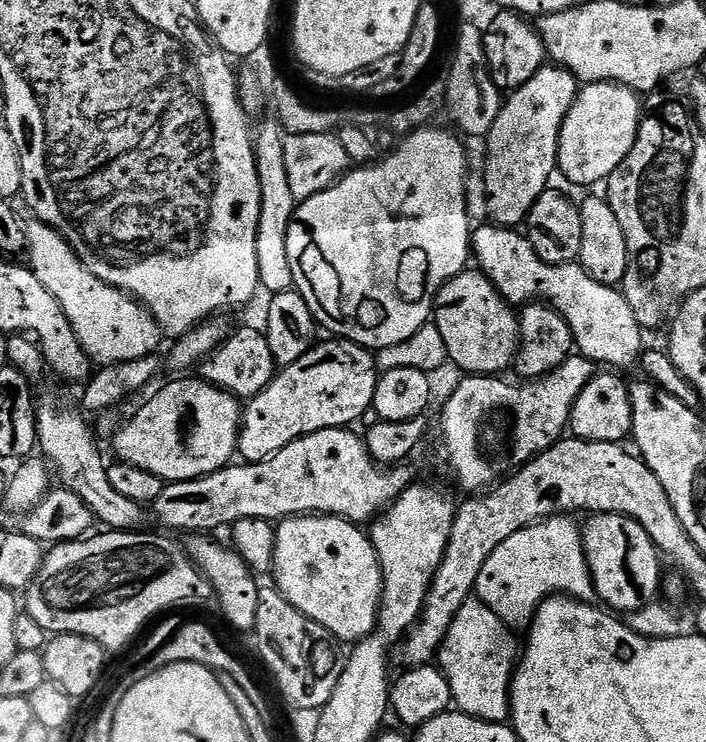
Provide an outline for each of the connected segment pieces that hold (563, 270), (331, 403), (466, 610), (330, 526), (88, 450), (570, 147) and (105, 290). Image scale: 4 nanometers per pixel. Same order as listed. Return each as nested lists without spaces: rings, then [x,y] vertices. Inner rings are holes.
[[[480,226],[472,234],[471,255],[478,263],[479,271],[483,272],[488,280],[498,290],[498,294],[505,302],[513,306],[523,306],[533,302],[547,302],[570,326],[572,338],[579,355],[588,360],[596,361],[597,365],[604,366],[609,364],[609,369],[620,370],[616,368],[628,368],[632,363],[641,359],[646,345],[640,335],[642,329],[640,323],[634,318],[634,310],[630,310],[630,302],[626,302],[623,291],[619,287],[603,284],[594,278],[585,268],[580,267],[579,263],[570,263],[562,265],[547,264],[538,256],[534,246],[528,240],[527,235],[519,231],[502,228],[499,226]]]
[[[328,338],[325,344],[323,342],[313,344],[309,352],[298,358],[298,362],[283,365],[273,376],[272,381],[247,401],[240,425],[239,459],[257,464],[278,454],[286,446],[290,446],[290,442],[301,440],[302,437],[314,434],[318,430],[348,428],[352,424],[355,425],[367,408],[372,406],[377,379],[378,365],[375,355],[360,344],[339,338]]]
[[[475,598],[468,600],[461,610],[458,610],[436,659],[437,667],[450,686],[453,705],[457,711],[480,721],[492,721],[495,724],[505,723],[509,719],[512,674],[520,654],[520,646],[519,643],[516,644],[514,636],[513,629],[508,628],[481,600]]]
[[[319,514],[290,516],[288,519],[279,521],[276,524],[276,545],[274,546],[274,566],[272,567],[274,577],[276,576],[276,581],[274,581],[275,587],[302,614],[306,614],[306,618],[310,618],[314,622],[321,624],[333,638],[340,642],[343,642],[343,640],[359,642],[365,636],[371,636],[375,632],[376,625],[380,619],[380,600],[384,596],[384,575],[380,569],[378,554],[374,550],[371,539],[365,533],[363,536],[360,532],[363,531],[357,525],[353,524],[351,520],[344,520],[340,516],[321,516]]]
[[[54,402],[37,407],[37,443],[45,459],[56,466],[61,485],[76,493],[91,509],[95,519],[111,531],[134,532],[141,527],[145,509],[138,502],[130,502],[114,490],[110,483],[107,461],[104,460],[91,428],[83,416]]]
[[[584,84],[562,122],[556,159],[559,175],[572,184],[607,181],[634,146],[642,119],[640,100],[637,93],[621,84]]]
[[[35,218],[23,221],[26,234],[26,257],[33,274],[58,298],[70,326],[88,355],[97,365],[129,363],[153,355],[162,341],[160,327],[138,300],[119,292],[114,286],[94,278],[85,264],[64,241],[63,235]]]

